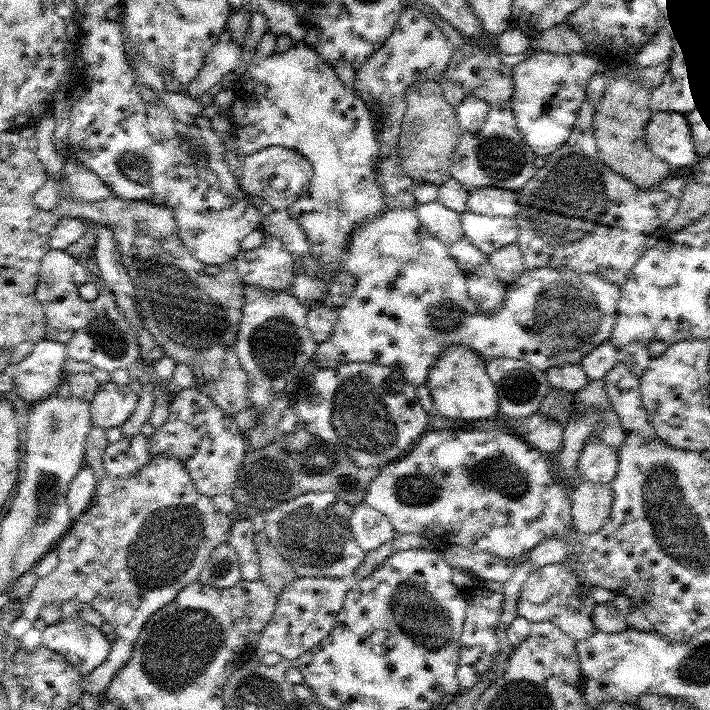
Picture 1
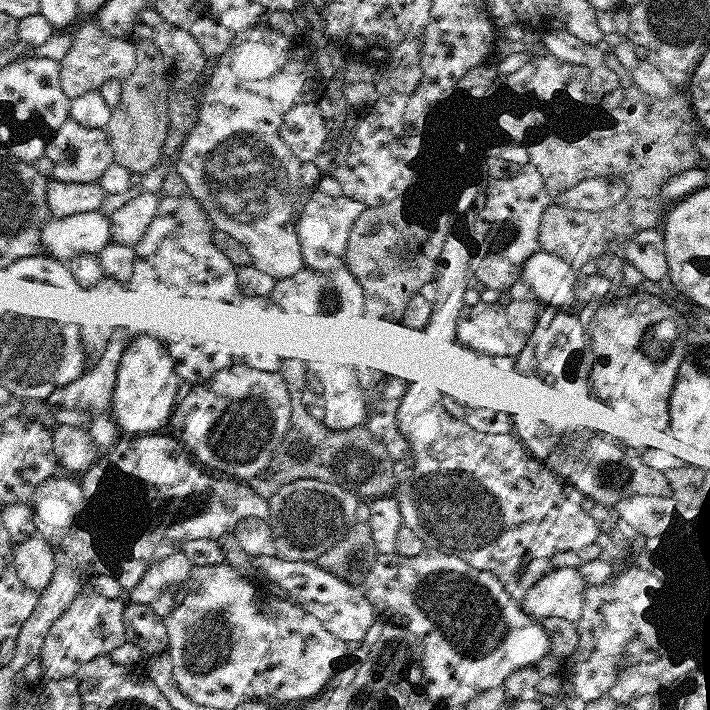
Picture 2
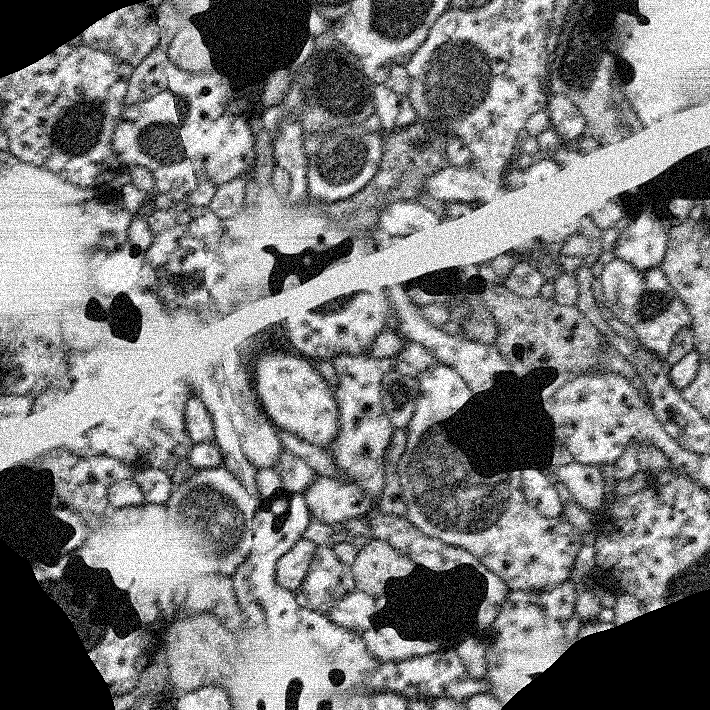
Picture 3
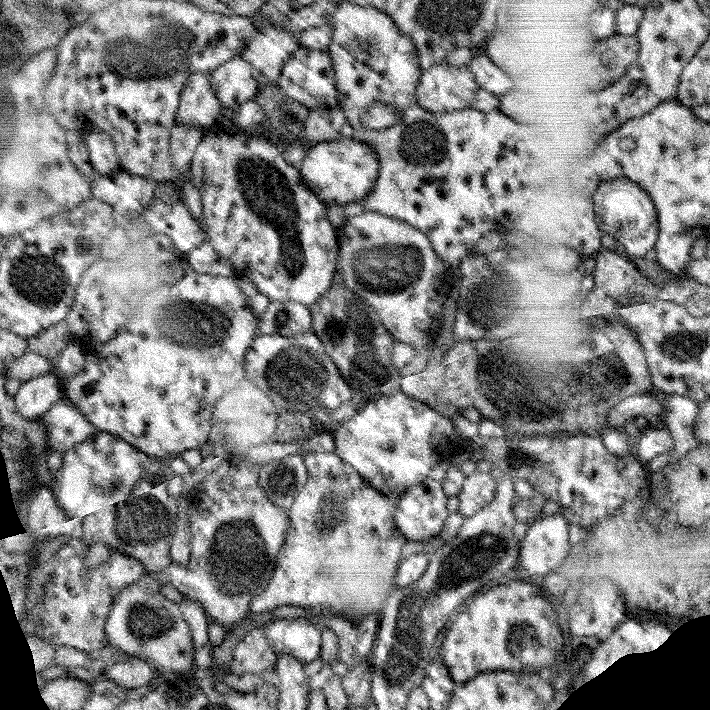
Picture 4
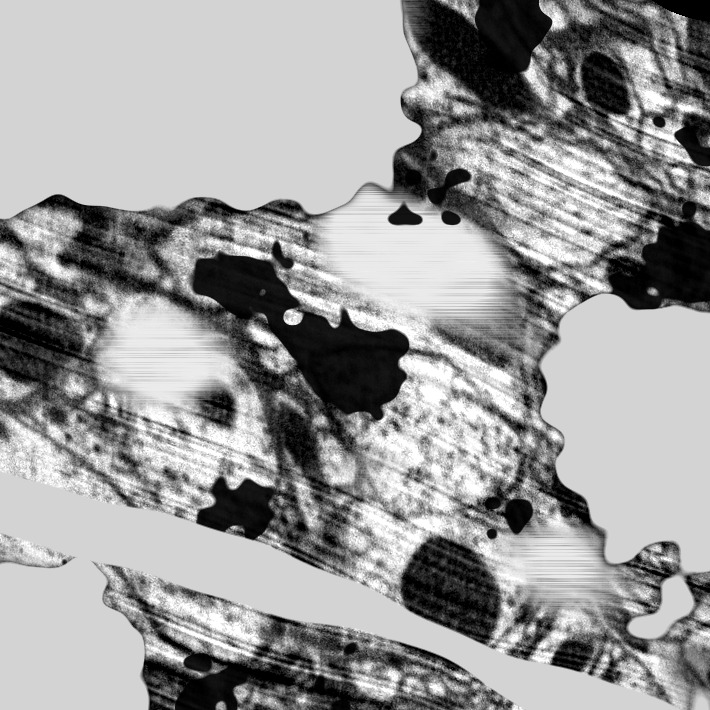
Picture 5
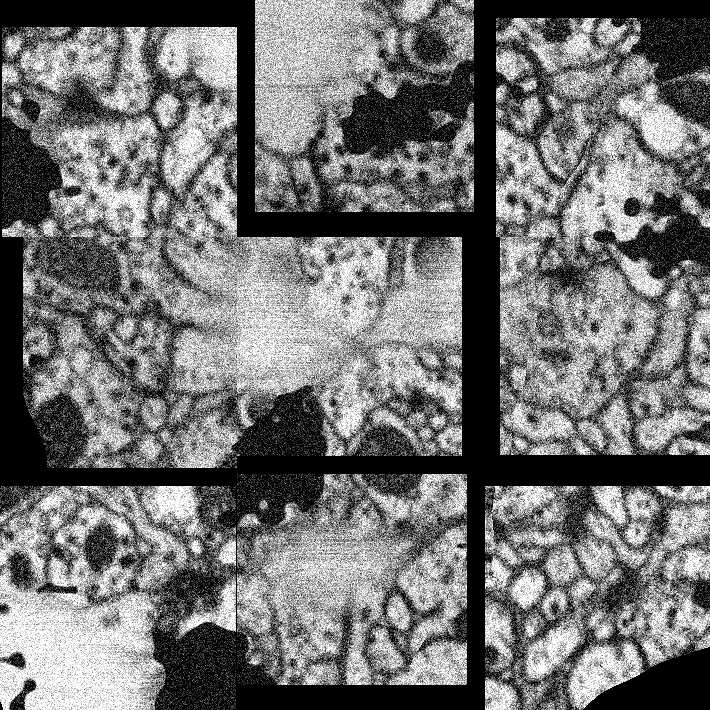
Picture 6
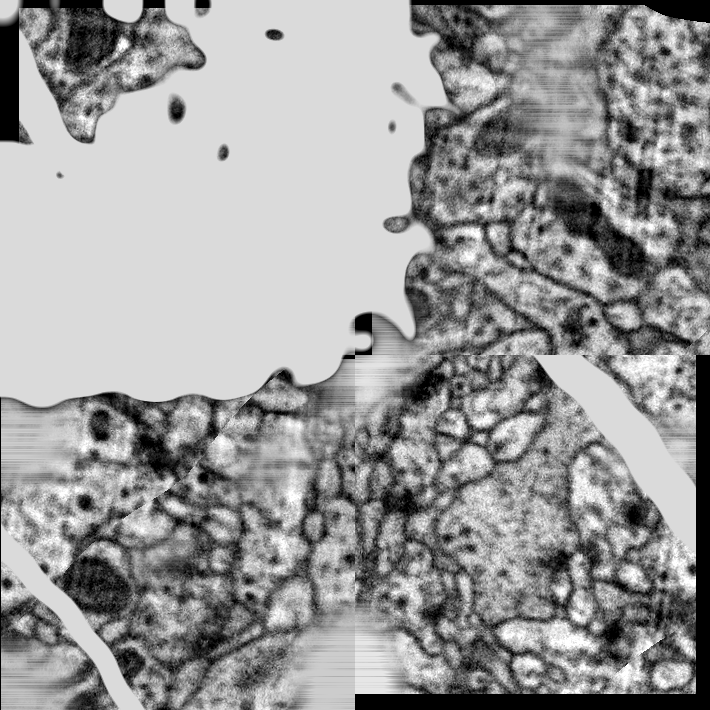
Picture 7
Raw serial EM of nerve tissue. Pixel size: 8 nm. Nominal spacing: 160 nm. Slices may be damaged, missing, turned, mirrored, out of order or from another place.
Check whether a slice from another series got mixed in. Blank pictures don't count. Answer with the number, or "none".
5

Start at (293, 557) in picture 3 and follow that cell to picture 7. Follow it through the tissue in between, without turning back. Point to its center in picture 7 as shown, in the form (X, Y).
(66, 659)

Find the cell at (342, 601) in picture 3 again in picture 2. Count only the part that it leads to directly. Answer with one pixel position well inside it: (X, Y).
(89, 110)

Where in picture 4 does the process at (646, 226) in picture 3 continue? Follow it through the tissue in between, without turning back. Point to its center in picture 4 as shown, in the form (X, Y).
(546, 542)

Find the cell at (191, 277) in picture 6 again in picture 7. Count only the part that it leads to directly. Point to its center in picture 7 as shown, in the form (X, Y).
(588, 351)

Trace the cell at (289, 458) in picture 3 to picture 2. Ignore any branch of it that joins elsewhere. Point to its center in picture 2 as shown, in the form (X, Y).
(116, 260)

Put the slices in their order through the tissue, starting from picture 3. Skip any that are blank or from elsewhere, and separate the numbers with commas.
3, 2, 1, 4, 6, 7

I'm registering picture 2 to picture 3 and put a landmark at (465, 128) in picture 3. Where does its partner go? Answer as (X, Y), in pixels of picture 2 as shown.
(436, 467)

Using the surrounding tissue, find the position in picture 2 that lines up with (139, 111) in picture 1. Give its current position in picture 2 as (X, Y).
(420, 46)

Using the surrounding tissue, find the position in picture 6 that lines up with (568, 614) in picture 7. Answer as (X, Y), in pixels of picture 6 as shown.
(604, 247)

